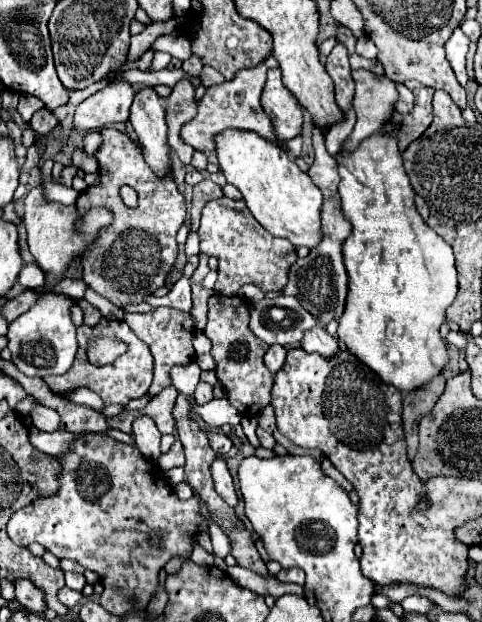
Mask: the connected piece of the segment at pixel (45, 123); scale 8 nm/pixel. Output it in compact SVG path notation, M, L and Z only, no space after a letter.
M48 109L36 111L36 113L32 115L32 119L30 119L32 129L38 131L40 135L48 135L48 133L56 127L56 123L58 123L58 119L56 119L56 117L52 115L52 111L48 111Z

